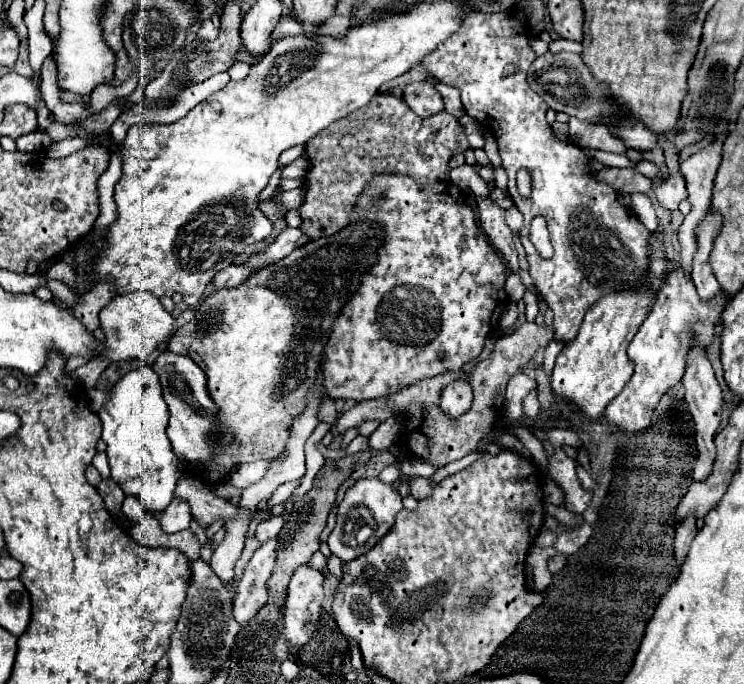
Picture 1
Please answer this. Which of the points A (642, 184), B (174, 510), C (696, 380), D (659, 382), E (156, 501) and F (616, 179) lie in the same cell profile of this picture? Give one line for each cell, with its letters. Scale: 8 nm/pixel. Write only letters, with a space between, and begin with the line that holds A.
A F
B
C
D
E

